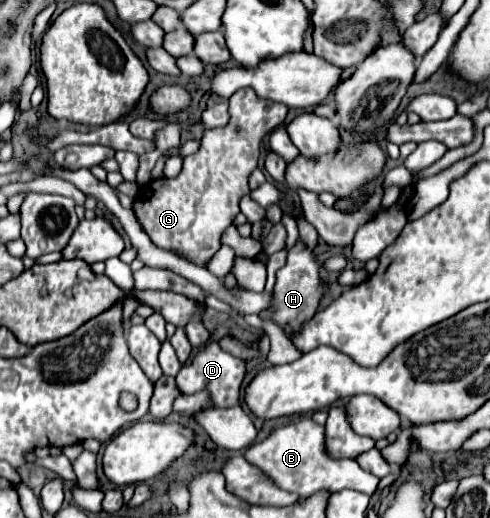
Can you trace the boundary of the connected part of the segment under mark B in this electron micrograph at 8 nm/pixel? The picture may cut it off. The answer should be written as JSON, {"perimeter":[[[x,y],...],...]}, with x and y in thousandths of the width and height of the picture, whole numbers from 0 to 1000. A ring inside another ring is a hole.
{"perimeter":[[[610,809],[582,824],[569,824],[557,832],[545,847],[533,855],[512,859],[500,871],[500,886],[508,894],[520,894],[545,921],[561,929],[565,940],[606,952],[610,959],[631,959],[655,944],[667,944],[676,952],[696,944],[724,944],[749,956],[761,956],[773,936],[773,921],[741,909],[729,890],[716,886],[676,886],[663,875],[663,828],[659,820],[639,817],[635,809]]]}

